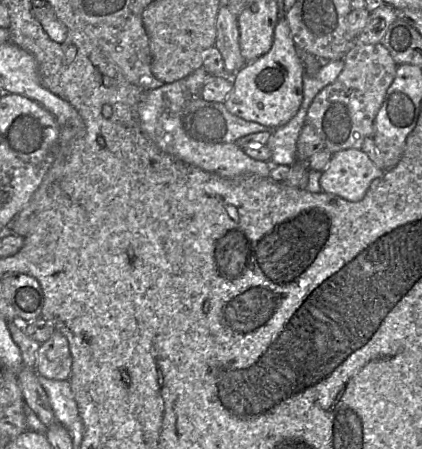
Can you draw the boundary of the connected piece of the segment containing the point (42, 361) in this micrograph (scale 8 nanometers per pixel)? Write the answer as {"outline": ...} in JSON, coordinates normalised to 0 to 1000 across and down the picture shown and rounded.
{"outline":[[[130,735],[121,751],[95,766],[81,824],[88,837],[118,846],[164,846],[171,793],[156,751]]]}

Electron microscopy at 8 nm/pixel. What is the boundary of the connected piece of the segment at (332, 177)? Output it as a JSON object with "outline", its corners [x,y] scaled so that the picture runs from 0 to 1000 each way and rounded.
{"outline":[[[820,332],[787,345],[775,374],[761,385],[758,414],[763,425],[794,432],[825,448],[858,445],[879,405],[910,388],[855,332]]]}

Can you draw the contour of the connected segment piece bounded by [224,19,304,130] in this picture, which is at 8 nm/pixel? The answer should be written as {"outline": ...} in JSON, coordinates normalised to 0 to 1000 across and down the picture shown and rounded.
{"outline":[[[664,42],[637,116],[583,147],[550,171],[552,200],[531,227],[552,256],[652,290],[678,278],[706,249],[718,227],[720,147],[692,87],[685,56]]]}

